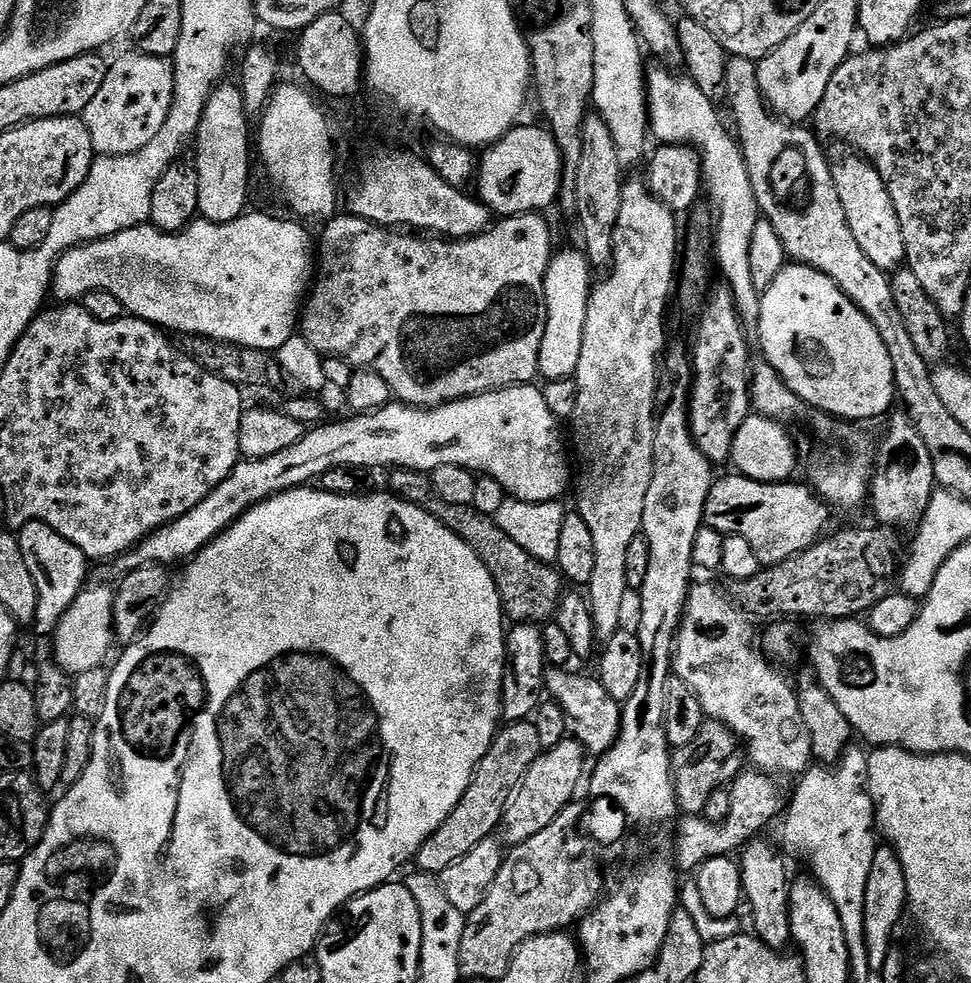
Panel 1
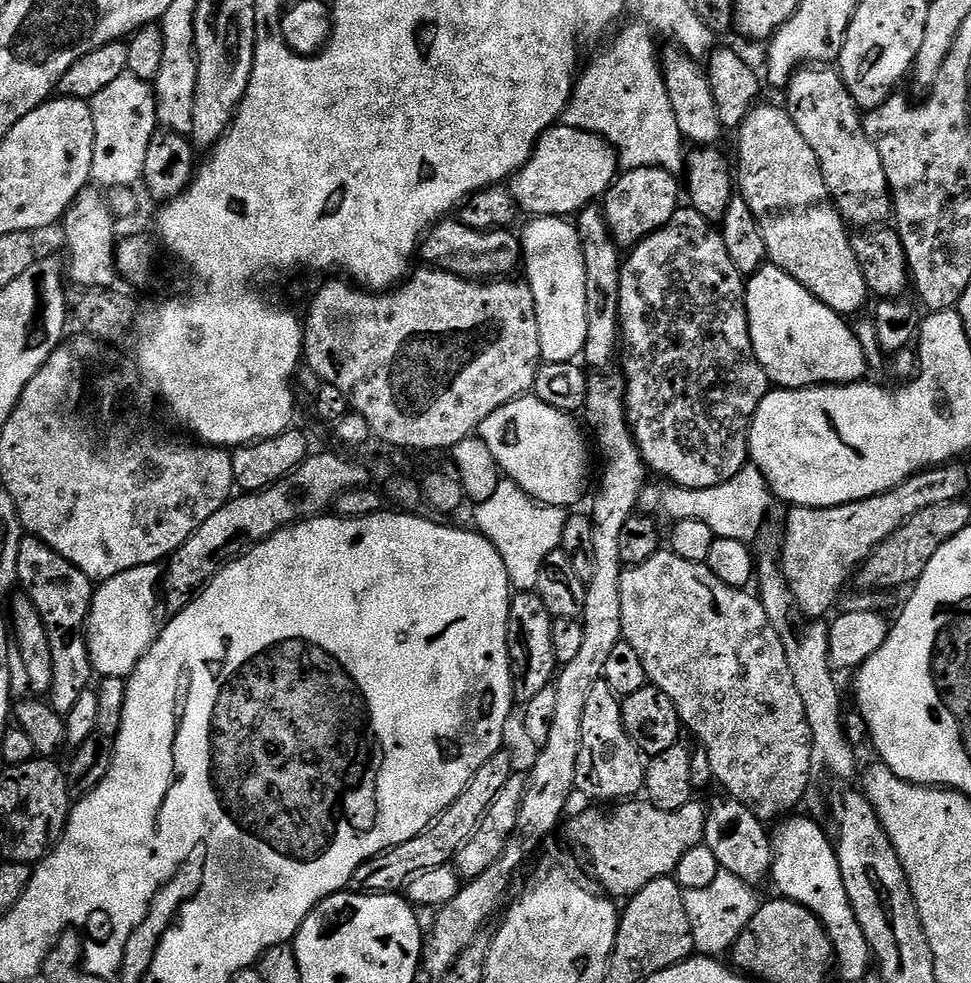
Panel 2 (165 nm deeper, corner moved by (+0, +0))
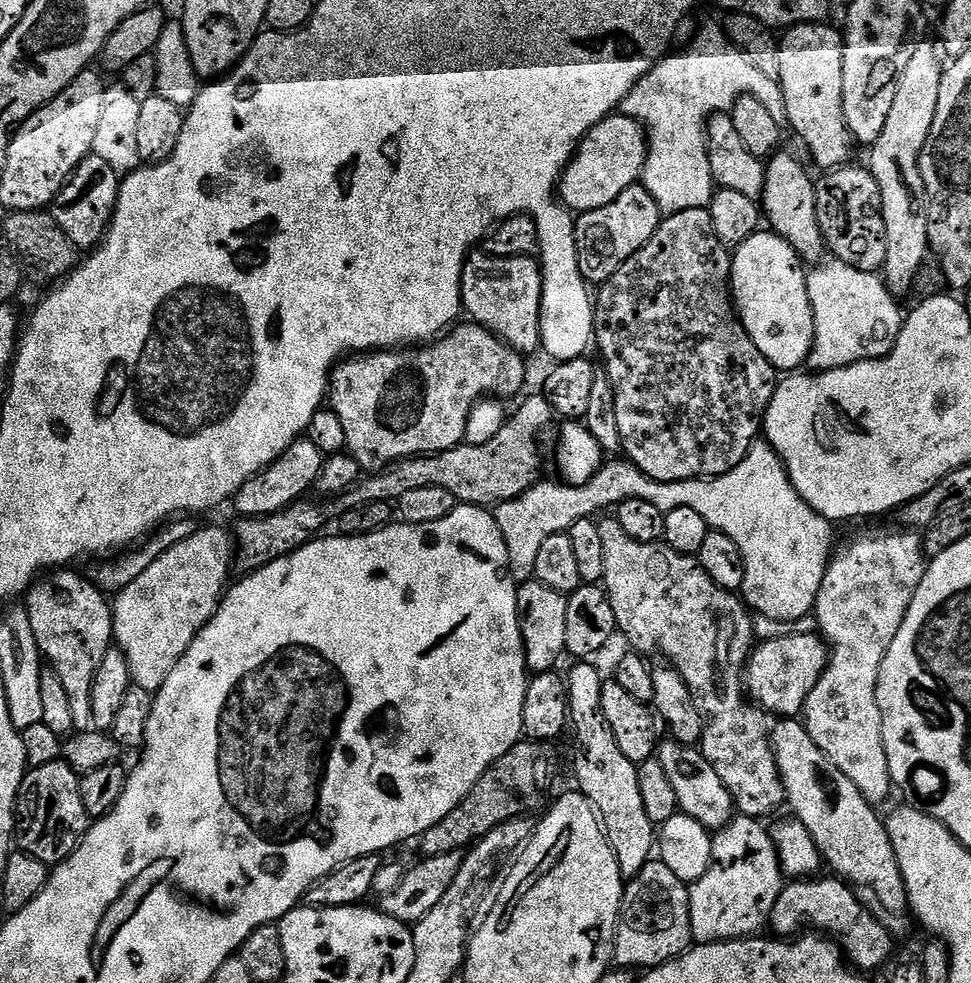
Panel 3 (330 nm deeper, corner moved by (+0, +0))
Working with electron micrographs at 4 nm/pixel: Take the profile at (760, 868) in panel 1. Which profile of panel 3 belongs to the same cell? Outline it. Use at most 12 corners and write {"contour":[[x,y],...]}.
{"contour":[[664,738],[677,809],[709,830],[734,819],[730,790],[699,747]]}

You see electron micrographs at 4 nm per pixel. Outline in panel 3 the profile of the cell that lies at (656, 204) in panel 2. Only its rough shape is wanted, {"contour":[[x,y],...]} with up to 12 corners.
{"contour":[[640,182],[577,215],[582,278],[605,284],[661,219]]}

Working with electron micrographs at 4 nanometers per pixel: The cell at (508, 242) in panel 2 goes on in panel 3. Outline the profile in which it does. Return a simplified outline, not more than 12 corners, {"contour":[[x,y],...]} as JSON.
{"contour":[[473,251],[460,302],[515,352],[540,352],[544,273]]}

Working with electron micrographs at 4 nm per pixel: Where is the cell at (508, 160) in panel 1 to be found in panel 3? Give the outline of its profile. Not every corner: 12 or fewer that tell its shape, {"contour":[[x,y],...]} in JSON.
{"contour":[[623,114],[580,141],[561,177],[573,214],[643,177],[648,134]]}

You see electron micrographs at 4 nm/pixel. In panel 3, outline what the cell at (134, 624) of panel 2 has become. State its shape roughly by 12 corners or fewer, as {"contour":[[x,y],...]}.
{"contour":[[197,527],[115,593],[112,634],[153,694],[220,609],[233,533]]}

